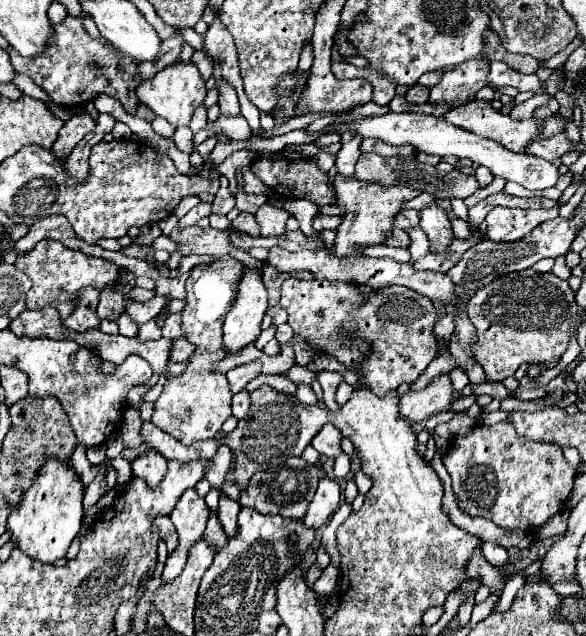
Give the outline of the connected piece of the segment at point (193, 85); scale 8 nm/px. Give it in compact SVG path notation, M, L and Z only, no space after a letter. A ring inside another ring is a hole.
M178 60L170 66L166 66L164 70L160 70L156 76L144 80L138 88L136 88L136 96L142 104L146 104L156 116L166 118L172 126L180 128L180 126L188 126L194 110L202 104L204 96L206 96L206 86L204 80L196 68L194 62L184 62Z

